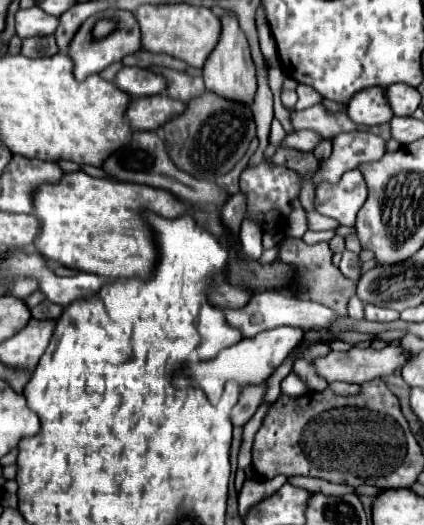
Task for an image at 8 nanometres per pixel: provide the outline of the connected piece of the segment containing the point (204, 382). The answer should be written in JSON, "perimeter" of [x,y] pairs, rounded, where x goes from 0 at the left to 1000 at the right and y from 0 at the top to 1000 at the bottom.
{"perimeter":[[[649,623],[634,630],[620,630],[592,646],[568,646],[550,661],[526,665],[507,684],[450,691],[450,699],[436,699],[413,714],[413,737],[469,737],[488,760],[507,771],[517,768],[526,752],[526,737],[535,726],[554,726],[568,741],[583,733],[616,733],[625,730],[644,707],[667,691],[667,684],[696,665],[715,646],[715,630],[700,623]]]}

